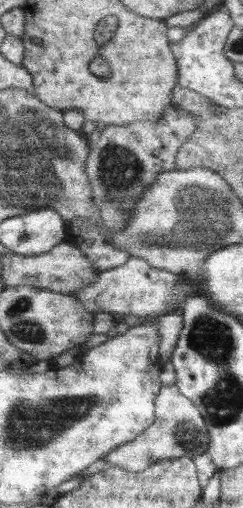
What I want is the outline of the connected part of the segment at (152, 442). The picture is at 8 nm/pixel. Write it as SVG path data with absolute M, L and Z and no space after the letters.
M162 384L155 398L154 422L134 440L117 446L114 451L100 458L106 461L105 468L120 468L130 472L142 472L152 464L174 460L180 456L202 456L207 453L210 437L206 423L196 405L188 400L175 384Z

